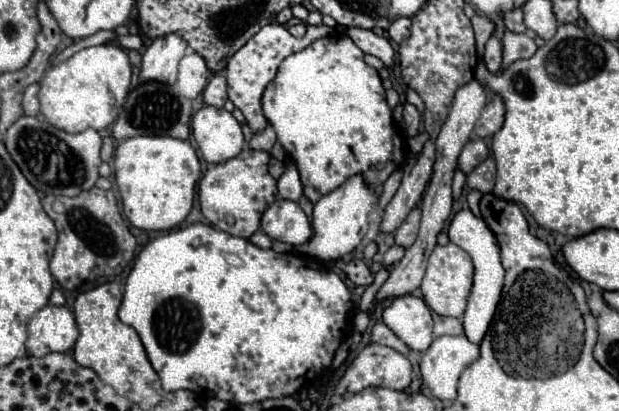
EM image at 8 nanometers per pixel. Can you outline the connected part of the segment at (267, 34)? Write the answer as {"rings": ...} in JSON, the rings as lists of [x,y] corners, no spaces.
{"rings":[[[269,23],[265,25],[257,35],[253,35],[227,63],[227,69],[225,69],[225,77],[227,77],[227,89],[229,89],[229,99],[235,103],[237,109],[241,109],[241,113],[245,115],[249,127],[253,133],[257,131],[263,131],[267,127],[267,119],[263,115],[263,109],[261,109],[261,95],[265,91],[265,87],[273,81],[273,77],[277,75],[277,69],[281,65],[281,61],[285,57],[289,57],[291,53],[297,53],[301,51],[303,47],[311,45],[315,39],[319,37],[327,37],[331,35],[333,29],[331,27],[325,27],[325,25],[309,25],[307,29],[307,35],[303,37],[293,37],[283,25],[279,23]]]}

